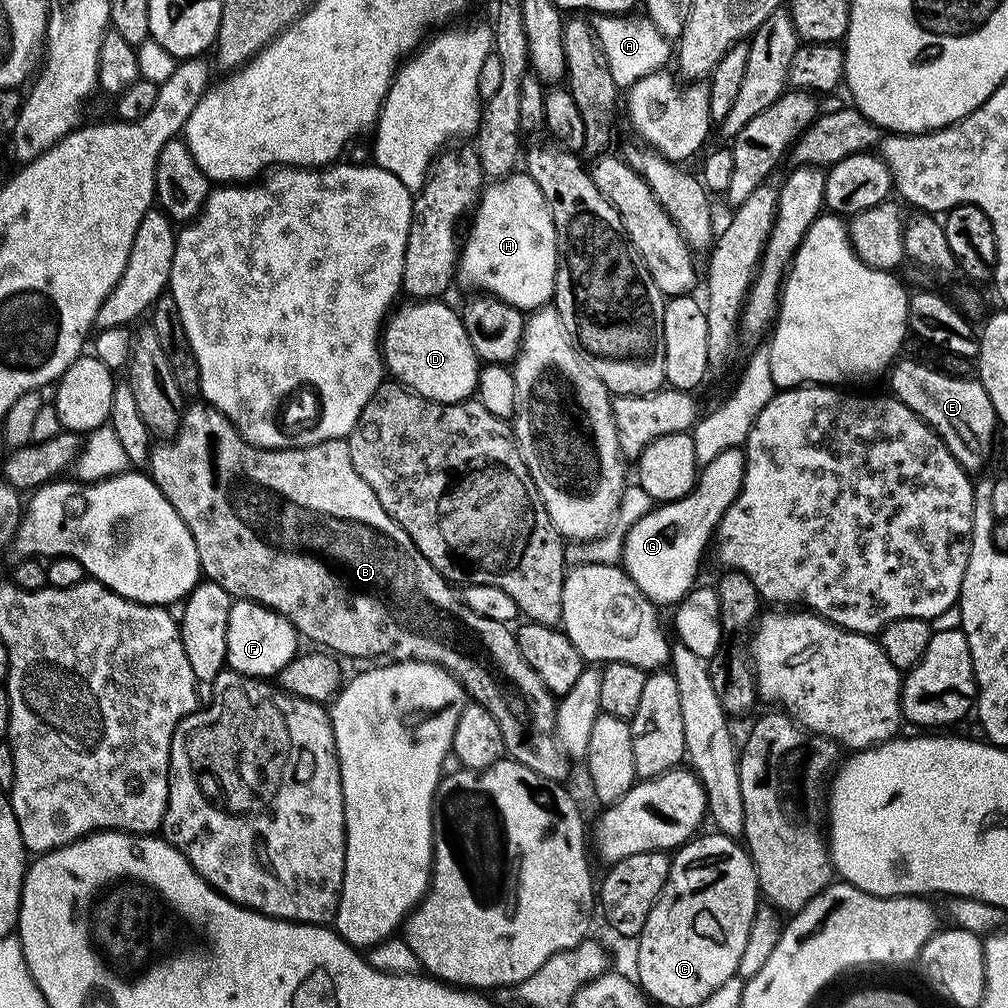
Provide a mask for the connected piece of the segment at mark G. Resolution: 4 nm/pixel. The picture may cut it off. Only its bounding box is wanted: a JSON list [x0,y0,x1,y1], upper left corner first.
[622,447,744,606]

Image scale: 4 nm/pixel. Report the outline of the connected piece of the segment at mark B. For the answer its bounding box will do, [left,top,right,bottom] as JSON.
[147,402,569,782]

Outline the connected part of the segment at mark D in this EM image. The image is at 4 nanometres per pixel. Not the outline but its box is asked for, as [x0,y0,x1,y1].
[380,298,482,404]

